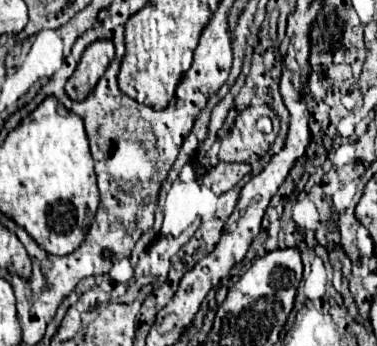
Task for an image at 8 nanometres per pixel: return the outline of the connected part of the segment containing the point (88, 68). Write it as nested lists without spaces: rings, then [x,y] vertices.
[[[95,40],[85,48],[75,72],[65,84],[65,92],[71,100],[83,100],[95,88],[95,84],[107,70],[113,54],[115,48],[111,40]]]

